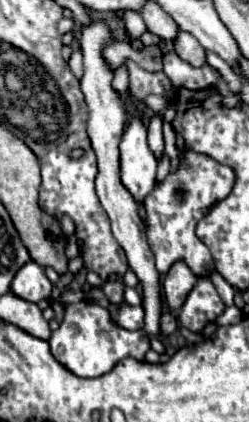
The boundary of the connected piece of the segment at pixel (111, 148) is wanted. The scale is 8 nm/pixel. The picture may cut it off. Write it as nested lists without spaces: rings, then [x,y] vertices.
[[[94,19],[90,27],[82,27],[80,47],[84,55],[84,77],[80,81],[80,89],[84,93],[84,103],[88,109],[88,137],[92,141],[92,149],[98,159],[98,175],[96,175],[96,193],[104,207],[104,211],[110,217],[112,233],[120,247],[126,253],[128,267],[136,273],[140,285],[142,285],[142,307],[144,307],[143,330],[148,335],[162,335],[160,331],[160,317],[162,317],[162,299],[160,299],[160,273],[154,265],[154,255],[150,251],[150,245],[146,241],[144,223],[138,215],[138,205],[132,199],[132,195],[126,191],[126,187],[120,181],[120,153],[118,143],[124,133],[126,123],[126,111],[120,101],[120,95],[112,89],[112,77],[114,73],[108,69],[108,65],[102,59],[102,49],[110,45],[110,29],[104,21]]]

